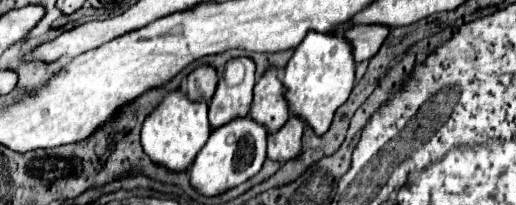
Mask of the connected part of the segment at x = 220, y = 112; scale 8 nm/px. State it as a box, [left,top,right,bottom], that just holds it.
[210,56,256,128]

